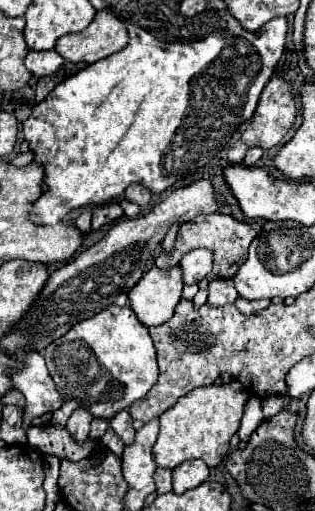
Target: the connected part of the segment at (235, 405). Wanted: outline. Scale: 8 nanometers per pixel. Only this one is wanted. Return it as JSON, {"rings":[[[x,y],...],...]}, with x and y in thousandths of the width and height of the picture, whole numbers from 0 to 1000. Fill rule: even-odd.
{"rings":[[[756,748],[705,755],[673,751],[654,759],[622,759],[603,771],[578,775],[546,798],[533,798],[508,814],[508,849],[483,877],[495,912],[546,920],[565,908],[616,896],[648,900],[667,916],[698,908],[724,885],[730,857],[762,834],[787,775],[794,771],[781,767],[781,759],[768,759],[768,751]]]}

